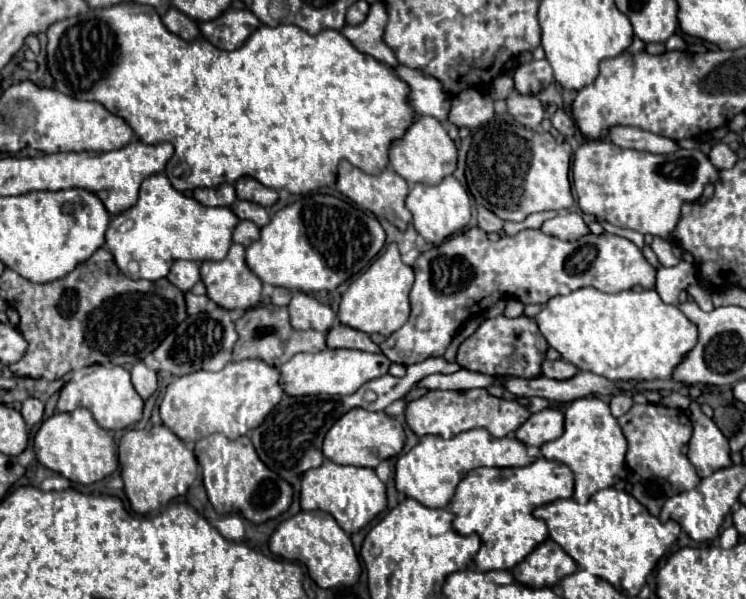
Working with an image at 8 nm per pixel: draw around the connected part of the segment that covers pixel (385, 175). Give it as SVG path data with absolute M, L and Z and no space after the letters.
M341 160L339 168L337 168L337 190L343 196L347 196L349 200L353 200L355 204L359 204L361 208L373 212L377 218L387 218L399 230L405 230L411 220L411 212L405 208L405 196L409 192L407 182L389 168L385 168L379 174L365 174L359 168L351 166L347 160Z

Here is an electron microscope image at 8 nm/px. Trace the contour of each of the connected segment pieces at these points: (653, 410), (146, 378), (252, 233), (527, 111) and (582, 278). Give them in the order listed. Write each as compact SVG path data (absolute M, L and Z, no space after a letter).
M633 404L631 410L619 418L621 430L627 438L627 466L639 474L641 478L661 476L667 480L675 492L683 492L697 486L697 480L701 480L695 474L695 468L683 454L683 446L691 438L691 422L683 414L683 410L667 408L661 404Z
M139 362L139 364L135 364L131 368L131 382L133 382L133 388L137 390L137 394L143 400L147 400L155 392L155 388L157 388L157 374L147 370L145 364Z
M249 220L239 222L237 228L233 230L233 242L241 244L241 246L245 246L245 248L247 248L249 244L253 244L253 242L257 240L257 236L259 236L259 226L253 224L253 222L249 222Z
M511 94L507 100L507 112L515 118L517 124L527 128L537 128L543 120L543 104L535 96L523 96L523 94Z
M606 221L600 223L605 231L610 232L585 234L571 242L547 236L541 230L523 230L517 236L503 236L501 240L491 242L481 228L469 228L457 236L451 236L443 244L433 246L431 250L423 252L413 264L415 284L411 290L411 320L407 320L405 326L401 326L389 336L387 342L381 344L381 352L397 364L415 364L429 356L443 356L459 326L463 324L465 312L479 312L487 300L489 306L505 296L517 298L523 304L543 304L557 294L569 294L583 286L593 286L601 292L623 292L633 286L655 288L655 268L645 260L643 252L639 250L646 245L644 235Z

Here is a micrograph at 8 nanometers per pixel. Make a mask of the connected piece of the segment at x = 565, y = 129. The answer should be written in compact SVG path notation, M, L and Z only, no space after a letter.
M559 108L559 110L551 116L551 124L553 124L561 134L567 134L567 136L573 136L573 134L577 132L577 128L575 128L571 116L565 114L563 108Z

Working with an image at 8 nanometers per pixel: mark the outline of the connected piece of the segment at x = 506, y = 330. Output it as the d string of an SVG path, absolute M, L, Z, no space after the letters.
M487 318L457 350L457 364L467 370L477 370L485 374L509 374L519 378L533 378L537 376L539 364L545 358L547 340L541 336L533 318Z

